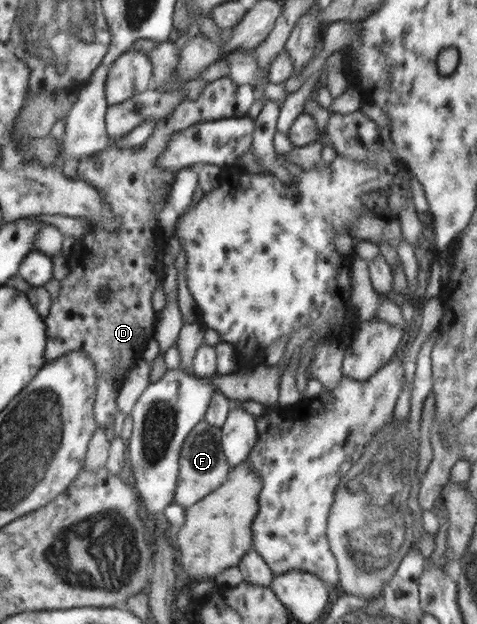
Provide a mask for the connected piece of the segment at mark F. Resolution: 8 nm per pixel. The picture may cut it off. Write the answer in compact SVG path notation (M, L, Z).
M204 420L199 425L194 425L180 447L178 457L178 475L176 475L176 487L174 487L173 504L184 509L196 504L202 498L218 488L228 472L230 472L229 459L222 450L222 426L210 426Z

